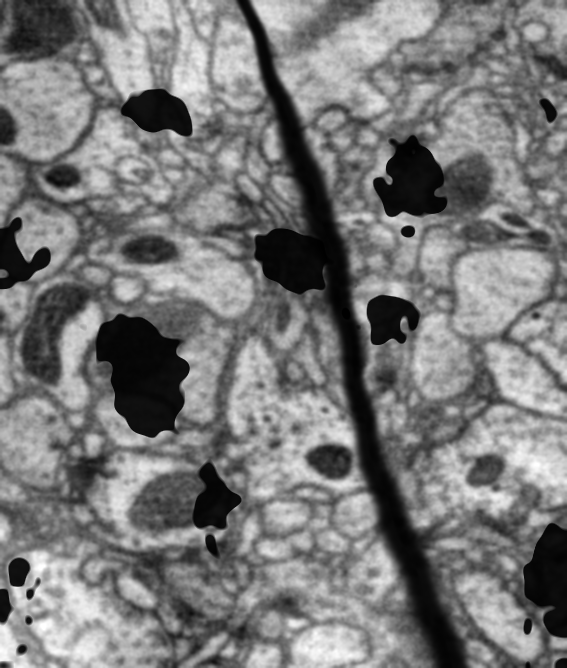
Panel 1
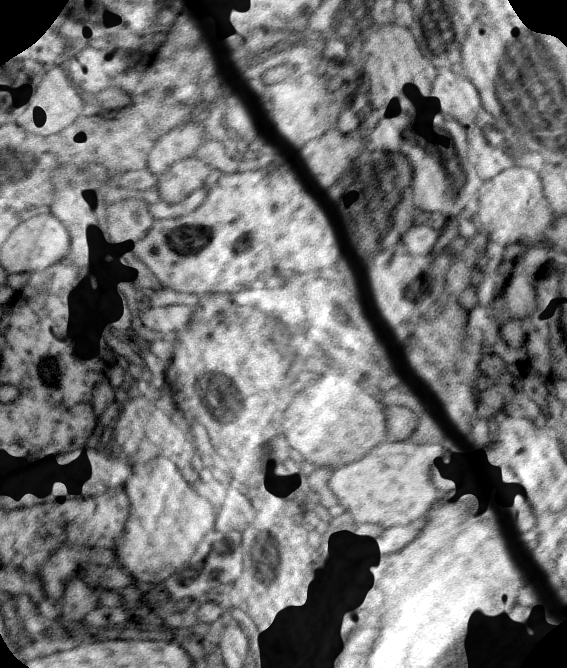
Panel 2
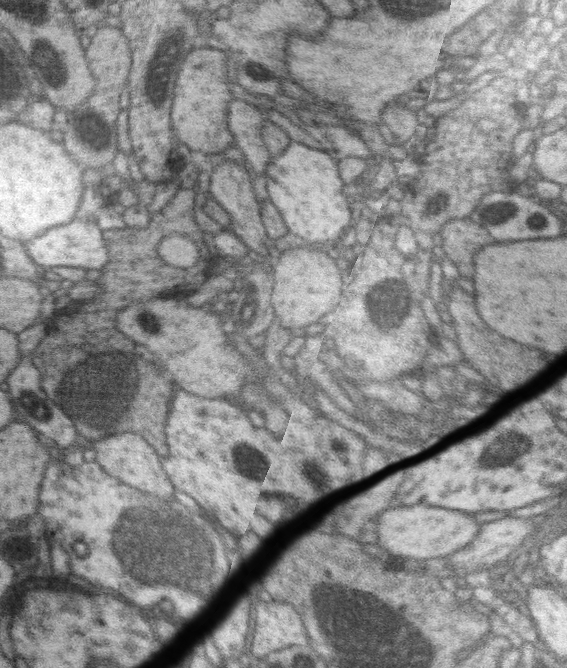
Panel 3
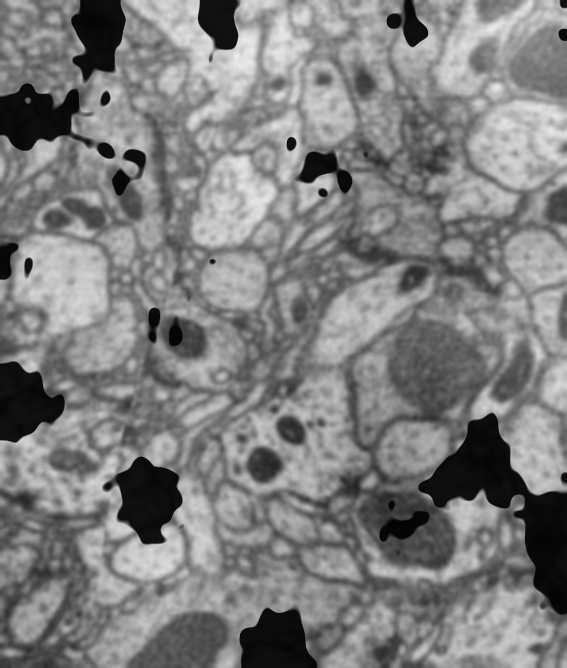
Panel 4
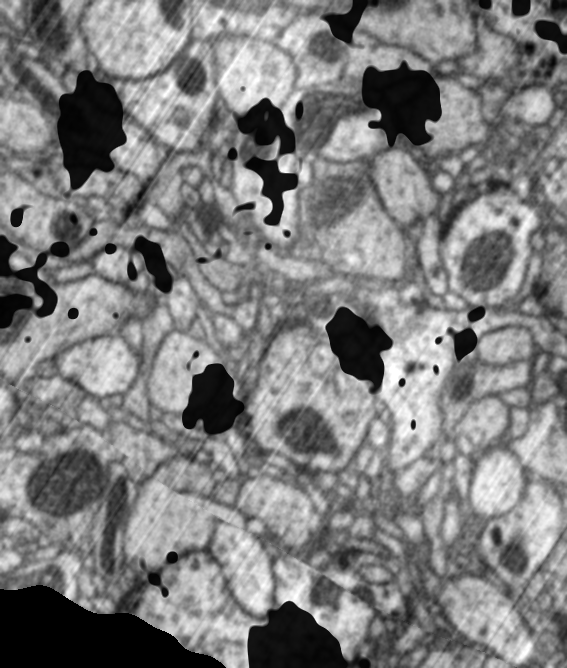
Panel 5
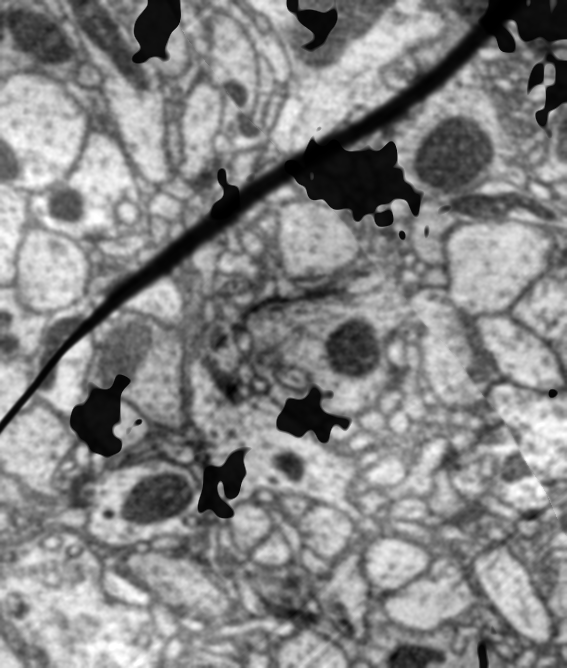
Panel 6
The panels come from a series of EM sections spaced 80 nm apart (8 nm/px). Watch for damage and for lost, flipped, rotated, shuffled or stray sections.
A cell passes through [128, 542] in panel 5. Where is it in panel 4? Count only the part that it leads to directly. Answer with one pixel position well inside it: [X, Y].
[73, 281]

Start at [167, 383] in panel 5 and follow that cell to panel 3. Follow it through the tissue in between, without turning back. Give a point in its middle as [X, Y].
[305, 285]

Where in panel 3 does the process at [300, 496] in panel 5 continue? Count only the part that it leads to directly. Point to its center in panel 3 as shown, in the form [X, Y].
[501, 361]

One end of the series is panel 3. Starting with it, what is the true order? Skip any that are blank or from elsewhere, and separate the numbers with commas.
3, 4, 2, 1, 6, 5

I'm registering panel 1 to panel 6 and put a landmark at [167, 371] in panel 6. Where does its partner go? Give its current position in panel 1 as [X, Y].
[214, 357]

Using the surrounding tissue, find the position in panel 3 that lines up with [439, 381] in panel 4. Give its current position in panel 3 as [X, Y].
[99, 398]

